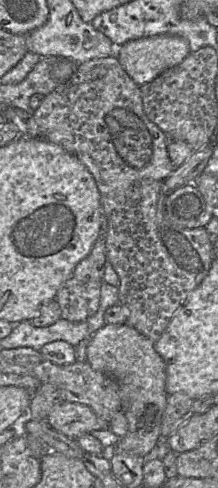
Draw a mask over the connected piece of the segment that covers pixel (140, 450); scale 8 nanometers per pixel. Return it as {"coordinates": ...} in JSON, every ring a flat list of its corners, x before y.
{"coordinates":[[105,324,98,329,89,340,86,351,86,361,97,371,114,378,119,385,121,411,127,419,127,433,120,438,115,446,108,446,103,455,110,460,116,454,129,454,144,457,155,447,161,438,161,419,168,393,166,392,166,366,162,357,154,349,154,342,126,324]]}

